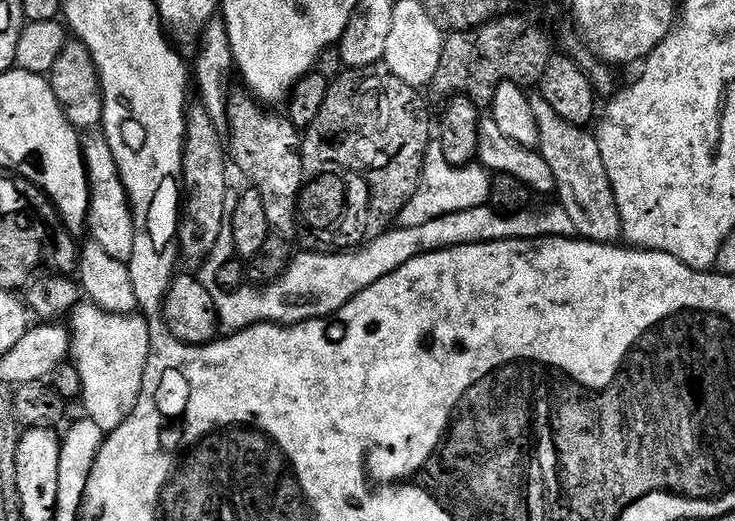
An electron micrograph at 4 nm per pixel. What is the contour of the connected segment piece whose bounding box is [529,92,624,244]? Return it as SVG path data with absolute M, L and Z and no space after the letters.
M538 92L533 93L529 97L529 108L540 126L538 150L544 161L550 166L552 172L555 168L570 170L572 166L579 166L585 173L589 174L589 177L594 181L595 187L599 187L598 192L586 192L586 196L590 196L590 198L586 198L586 200L590 200L590 204L588 204L590 208L584 208L584 218L576 216L576 219L574 219L577 235L581 239L589 240L592 243L619 243L624 236L624 223L621 220L620 211L615 203L615 196L611 189L605 162L602 160L599 139L593 133L592 135L588 133L585 127L566 122L546 102L544 96Z

